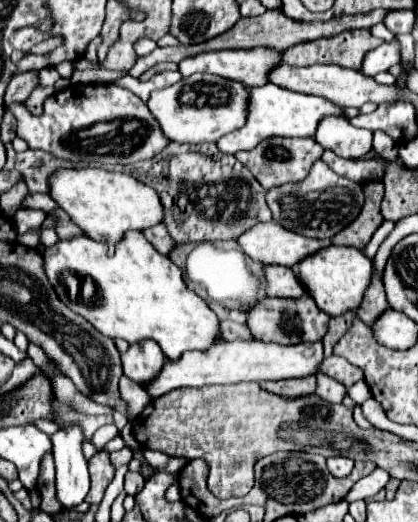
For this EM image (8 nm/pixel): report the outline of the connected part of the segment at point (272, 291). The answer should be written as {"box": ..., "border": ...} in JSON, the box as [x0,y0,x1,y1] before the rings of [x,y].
{"box":[264,265,304,297],"border":[[[264,265],[266,275],[266,295],[270,297],[300,297],[304,293],[298,277],[294,277],[290,267]]]}

